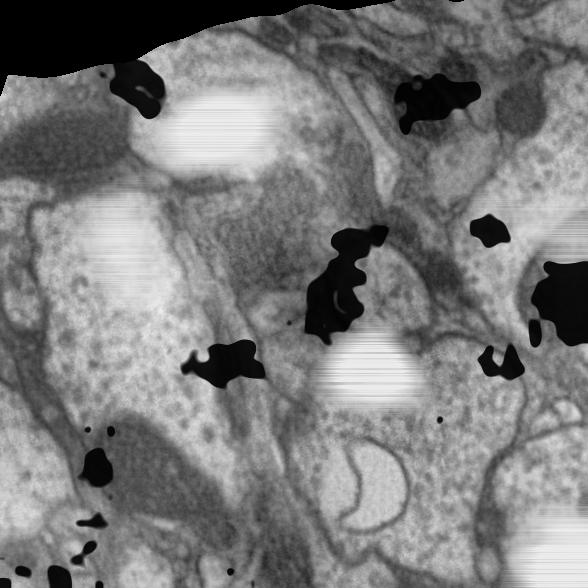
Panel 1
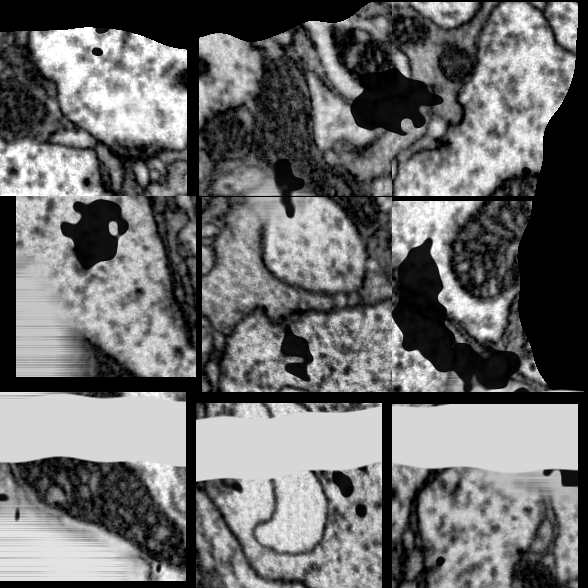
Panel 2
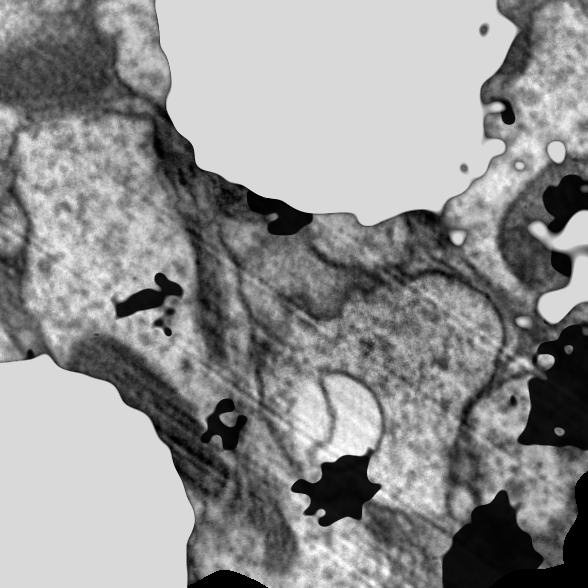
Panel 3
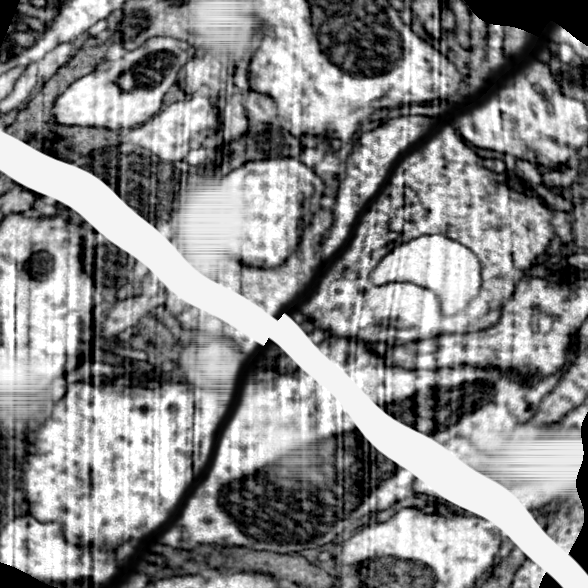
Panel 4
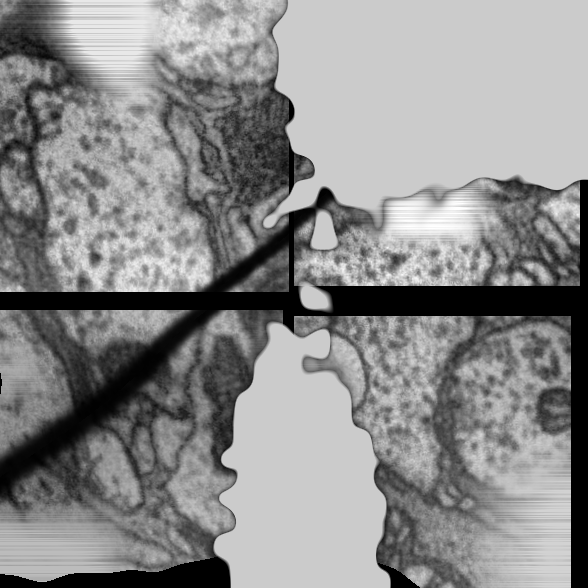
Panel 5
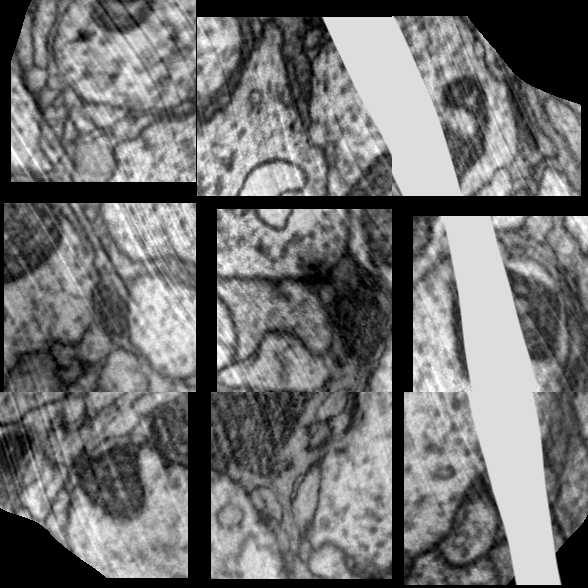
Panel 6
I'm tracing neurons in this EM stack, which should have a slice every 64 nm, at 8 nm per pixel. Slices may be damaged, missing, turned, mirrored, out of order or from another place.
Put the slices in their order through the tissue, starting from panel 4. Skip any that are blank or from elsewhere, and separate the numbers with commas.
4, 2, 3, 1, 5, 6

